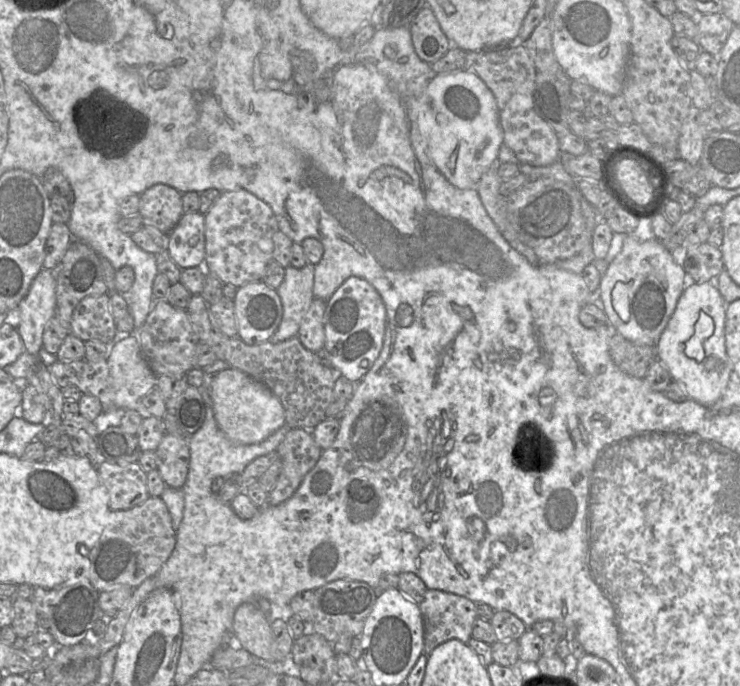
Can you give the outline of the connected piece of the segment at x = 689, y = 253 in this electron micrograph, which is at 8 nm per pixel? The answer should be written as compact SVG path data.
M708 242L688 245L682 268L695 283L709 282L724 269L720 248Z

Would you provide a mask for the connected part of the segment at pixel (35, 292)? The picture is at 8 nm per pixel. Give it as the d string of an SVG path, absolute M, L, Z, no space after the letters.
M42 269L18 306L16 329L25 352L37 356L43 346L47 322L56 314L56 281L51 270Z

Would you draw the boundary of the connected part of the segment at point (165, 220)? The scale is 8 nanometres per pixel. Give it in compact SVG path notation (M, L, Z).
M155 184L139 196L143 225L169 235L184 213L182 193L167 184Z

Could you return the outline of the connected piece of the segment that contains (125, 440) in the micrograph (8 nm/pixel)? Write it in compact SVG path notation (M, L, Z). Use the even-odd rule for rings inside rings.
M109 426L98 434L97 446L106 461L117 465L127 465L138 462L142 450L136 434L126 432L121 426Z

